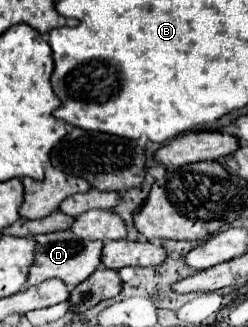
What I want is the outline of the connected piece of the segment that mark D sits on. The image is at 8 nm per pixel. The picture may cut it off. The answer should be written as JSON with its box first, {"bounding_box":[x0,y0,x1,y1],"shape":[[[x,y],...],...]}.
{"bounding_box":[25,230,103,288],"shape":[[[69,230],[37,234],[37,236],[33,236],[33,240],[35,240],[37,248],[35,248],[35,260],[29,268],[29,278],[25,282],[27,286],[35,286],[47,278],[59,278],[69,288],[73,288],[73,286],[81,284],[85,278],[89,278],[89,274],[93,274],[93,270],[97,270],[101,264],[103,242],[85,242],[85,240],[73,238],[73,234],[69,234]]]}

